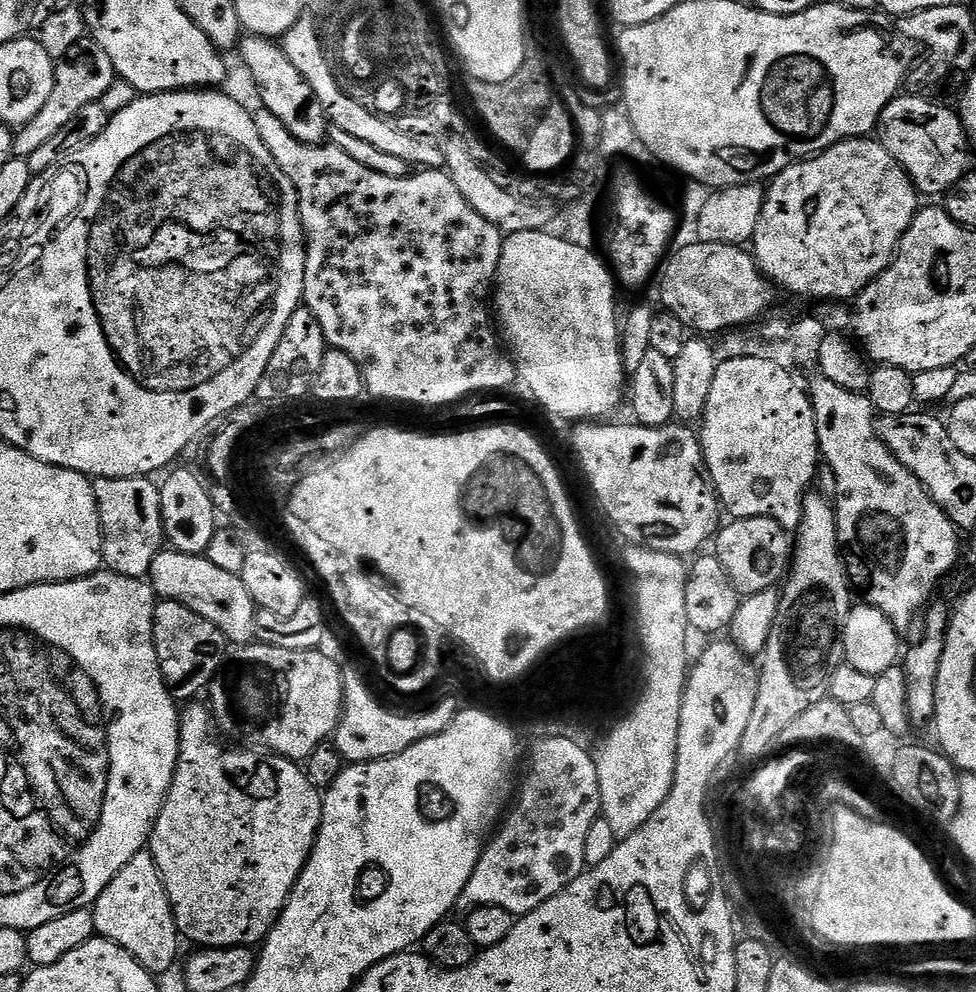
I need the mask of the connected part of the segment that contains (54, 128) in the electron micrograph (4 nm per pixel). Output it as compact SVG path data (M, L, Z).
M84 38L79 44L71 46L68 55L64 59L56 60L56 73L54 74L54 90L50 90L50 99L46 101L46 106L35 118L23 128L15 133L12 150L17 157L26 158L34 154L34 150L39 150L49 138L54 138L82 106L98 104L102 94L110 90L110 86L117 80L117 74L110 58L102 50L102 46L92 43L91 39Z

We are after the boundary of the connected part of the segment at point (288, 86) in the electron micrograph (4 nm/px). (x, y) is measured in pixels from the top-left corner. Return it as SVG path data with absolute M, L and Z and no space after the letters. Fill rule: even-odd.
M245 35L238 45L238 53L244 59L252 80L256 83L256 92L260 95L263 111L274 114L294 138L303 144L323 144L330 132L330 123L324 116L323 108L315 97L314 90L307 80L288 60L281 45L275 39L263 36Z

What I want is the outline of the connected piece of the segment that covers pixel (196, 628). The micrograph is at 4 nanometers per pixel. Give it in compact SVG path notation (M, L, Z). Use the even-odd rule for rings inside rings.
M160 600L153 607L152 641L158 654L158 666L160 667L162 678L165 684L168 685L168 690L171 692L173 700L177 702L188 702L193 698L199 697L196 695L199 692L201 695L207 689L226 660L226 652L224 656L226 637L222 634L222 630L218 630L218 626L214 626L214 622L206 622L206 618L194 614L194 610L190 610L173 600Z

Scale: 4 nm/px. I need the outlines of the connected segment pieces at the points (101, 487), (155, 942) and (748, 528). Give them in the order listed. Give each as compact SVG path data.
M131 476L130 478L96 478L92 480L94 498L98 502L100 529L104 532L103 567L110 572L117 572L121 578L138 580L147 577L154 558L165 547L164 523L160 509L159 487L148 478Z
M151 851L134 854L134 858L130 858L130 862L122 866L122 870L118 870L110 886L106 886L106 890L102 890L102 894L96 899L91 914L97 933L103 939L113 940L118 946L122 946L149 972L161 974L175 962L181 941L178 939L176 919Z
M750 518L725 523L714 537L715 544L714 555L718 562L722 562L722 570L726 570L729 582L736 587L741 597L777 587L789 571L793 549L789 533L770 518Z

